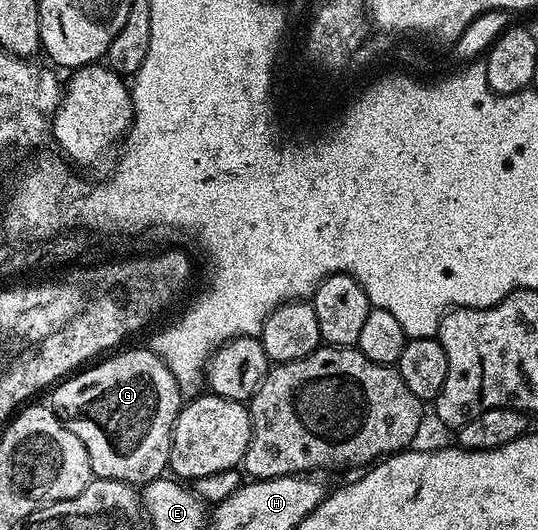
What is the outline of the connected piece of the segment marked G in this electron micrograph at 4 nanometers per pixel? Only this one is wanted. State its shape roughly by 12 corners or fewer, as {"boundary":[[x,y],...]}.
{"boundary":[[152,349],[57,382],[96,477],[166,473],[183,391]]}

